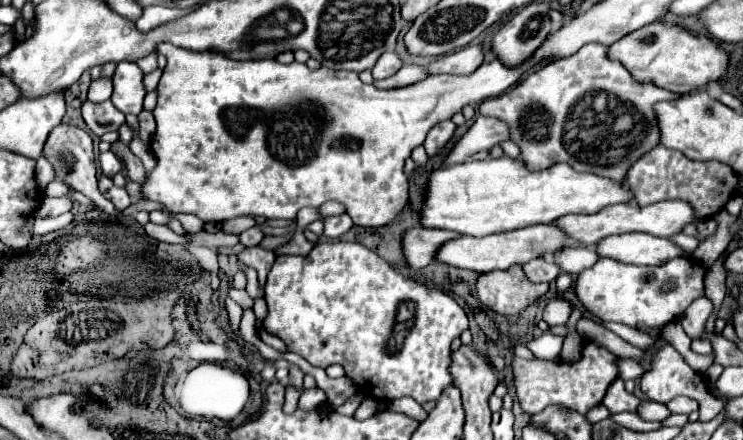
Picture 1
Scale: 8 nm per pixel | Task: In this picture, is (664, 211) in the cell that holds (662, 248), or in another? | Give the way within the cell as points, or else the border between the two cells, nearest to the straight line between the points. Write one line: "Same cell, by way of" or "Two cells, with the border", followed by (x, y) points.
Two cells, with the border (593, 246), (609, 236), (629, 232), (644, 232), (659, 238), (669, 238)

